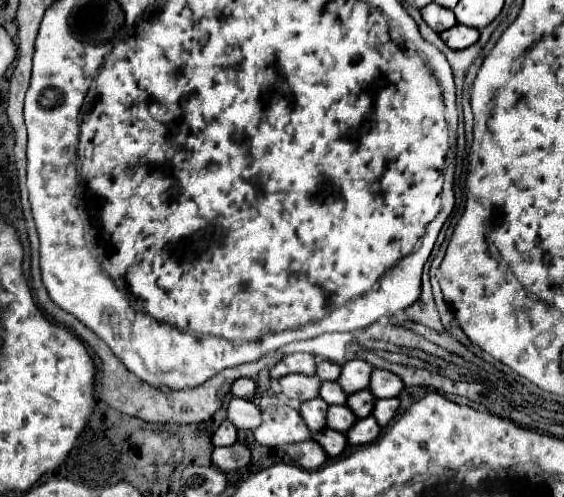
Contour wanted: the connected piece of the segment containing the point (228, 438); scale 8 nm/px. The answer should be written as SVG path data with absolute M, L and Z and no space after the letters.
M223 421L221 427L213 435L213 445L215 447L227 447L227 445L233 445L235 441L237 441L237 429L231 427L229 421Z

